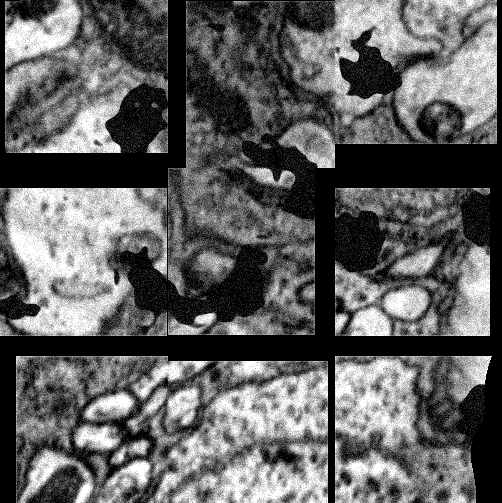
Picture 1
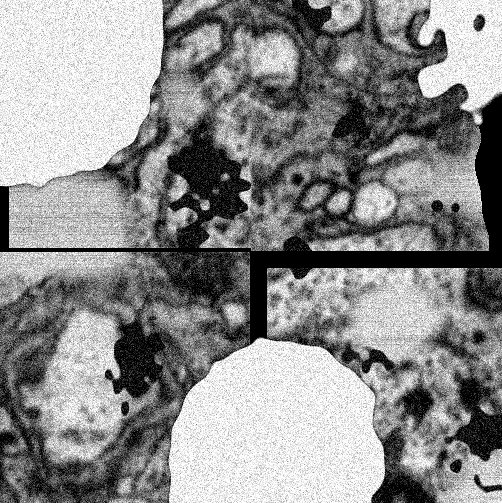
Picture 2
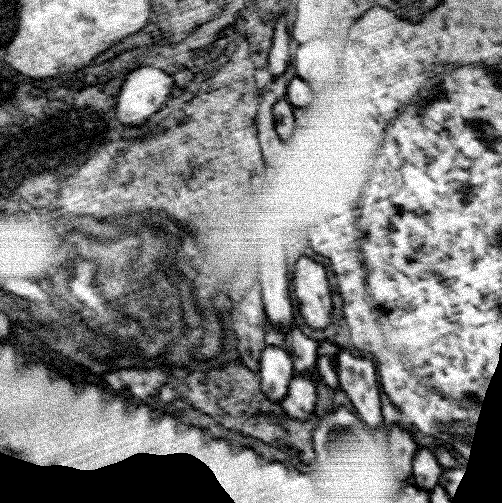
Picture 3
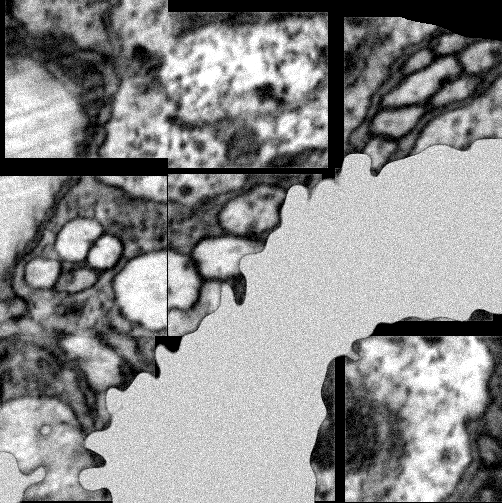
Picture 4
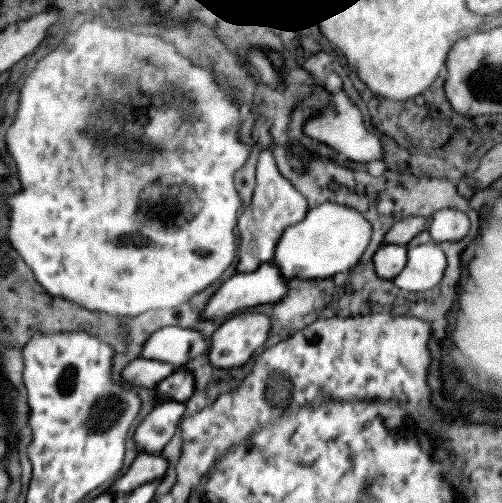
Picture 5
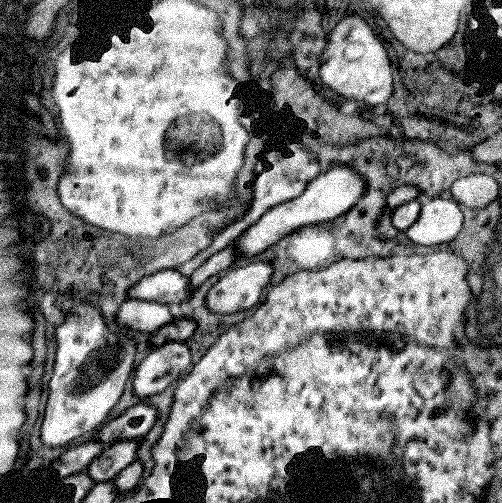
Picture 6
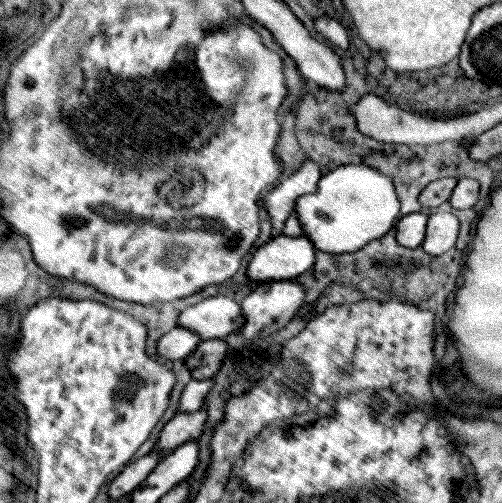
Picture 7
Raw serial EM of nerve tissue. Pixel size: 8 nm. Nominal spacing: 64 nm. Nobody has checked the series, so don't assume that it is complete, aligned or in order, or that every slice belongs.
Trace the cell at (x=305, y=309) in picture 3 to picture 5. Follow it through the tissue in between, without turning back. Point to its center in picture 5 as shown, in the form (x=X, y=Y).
(x=234, y=343)

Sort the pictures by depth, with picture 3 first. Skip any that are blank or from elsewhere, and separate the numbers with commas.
3, 2, 1, 6, 5, 4, 7

